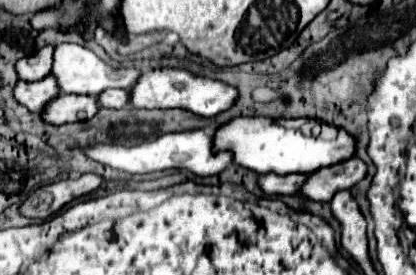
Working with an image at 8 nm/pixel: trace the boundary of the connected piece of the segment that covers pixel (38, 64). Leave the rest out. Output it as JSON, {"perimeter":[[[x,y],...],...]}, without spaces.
{"perimeter":[[[44,45],[34,55],[24,57],[16,63],[16,71],[24,81],[40,81],[52,73],[52,51],[54,45]]]}

